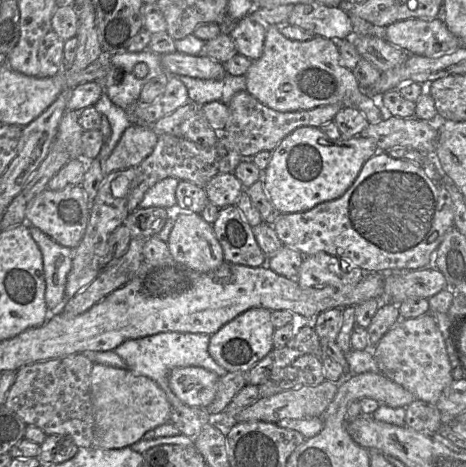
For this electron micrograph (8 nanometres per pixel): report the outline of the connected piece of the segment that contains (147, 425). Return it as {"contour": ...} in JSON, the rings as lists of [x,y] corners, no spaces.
{"contour":[[[93,364],[90,379],[94,432],[92,446],[102,449],[130,447],[143,435],[170,421],[171,404],[152,379],[129,369]]]}

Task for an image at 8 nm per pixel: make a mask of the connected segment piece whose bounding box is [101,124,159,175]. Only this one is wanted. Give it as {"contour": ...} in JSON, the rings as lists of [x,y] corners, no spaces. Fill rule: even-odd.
{"contour":[[[133,124],[122,134],[112,153],[102,162],[105,175],[112,171],[138,167],[157,144],[159,133],[152,126]]]}

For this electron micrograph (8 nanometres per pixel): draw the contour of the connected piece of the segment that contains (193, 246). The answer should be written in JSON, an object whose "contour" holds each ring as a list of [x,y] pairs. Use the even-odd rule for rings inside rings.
{"contour":[[[198,213],[178,215],[167,244],[175,261],[202,273],[216,270],[225,261],[213,226]]]}

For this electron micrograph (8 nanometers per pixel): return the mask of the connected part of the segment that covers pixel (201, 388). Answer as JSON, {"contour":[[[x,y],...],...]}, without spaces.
{"contour":[[[202,367],[174,368],[169,376],[172,392],[187,406],[206,408],[214,400],[220,377]]]}

